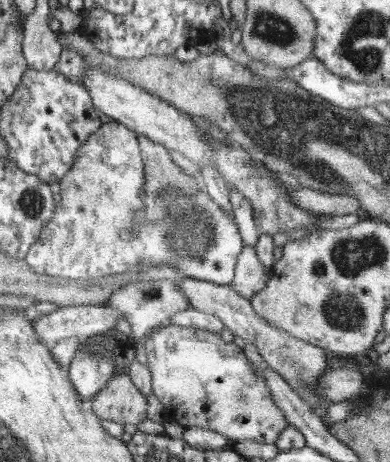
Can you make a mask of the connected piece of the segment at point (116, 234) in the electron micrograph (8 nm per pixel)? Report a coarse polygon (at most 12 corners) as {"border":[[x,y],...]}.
{"border":[[102,124],[26,254],[40,277],[175,266],[231,285],[243,242],[205,189],[136,230],[136,132]]}

